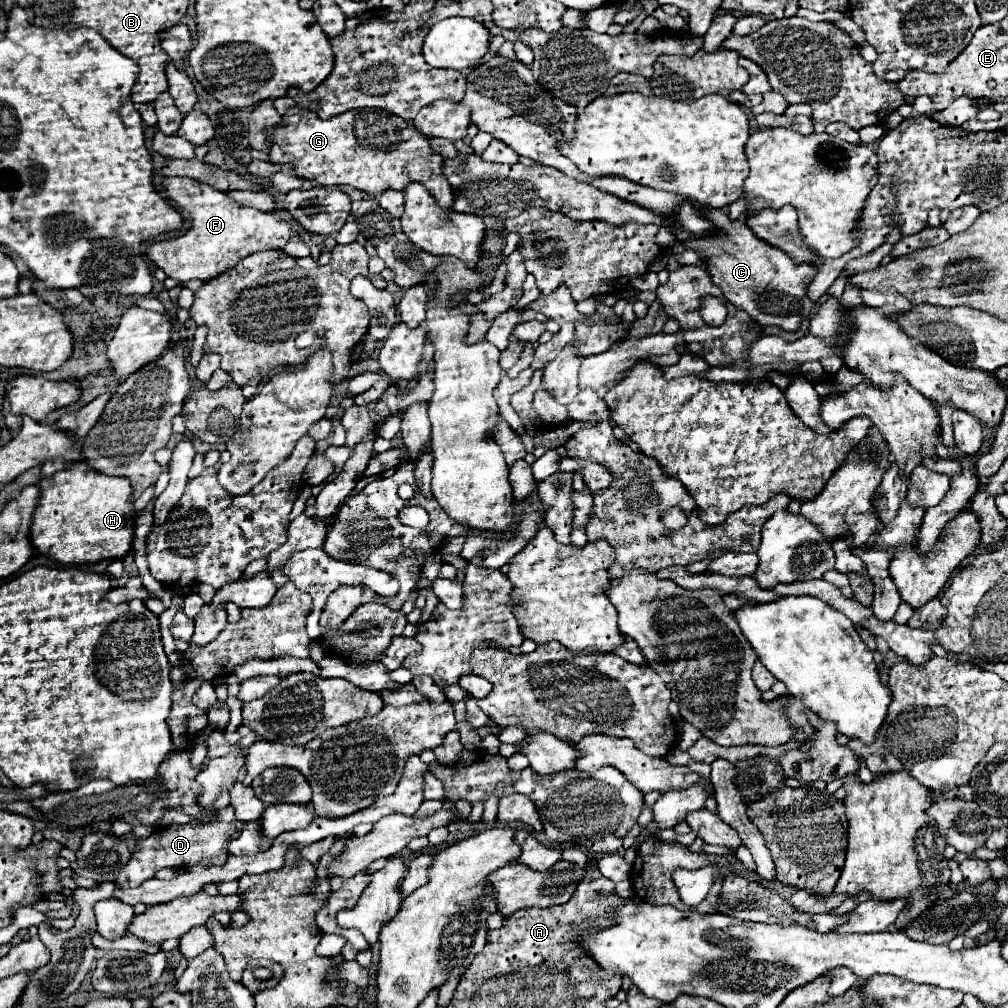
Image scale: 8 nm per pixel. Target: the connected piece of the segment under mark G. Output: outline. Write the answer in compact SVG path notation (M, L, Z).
M299 106L289 109L286 114L299 116L303 113L309 117L301 117L299 123L275 125L267 129L271 163L291 163L297 177L315 181L327 189L349 185L371 195L385 189L403 191L409 181L419 181L429 191L437 192L436 201L441 208L451 209L453 189L441 173L443 157L429 147L427 137L415 127L405 127L405 119L381 109L345 111L327 121Z

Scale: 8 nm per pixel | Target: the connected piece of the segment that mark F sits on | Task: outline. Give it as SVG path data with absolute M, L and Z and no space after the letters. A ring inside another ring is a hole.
M163 177L163 187L175 207L181 207L190 214L192 227L179 237L149 243L145 255L159 269L163 269L167 277L179 283L191 279L209 281L221 275L225 269L237 265L243 257L251 253L265 249L283 249L287 239L291 237L291 227L287 221L277 219L273 213L241 207L223 191L217 191L207 183L189 177Z

